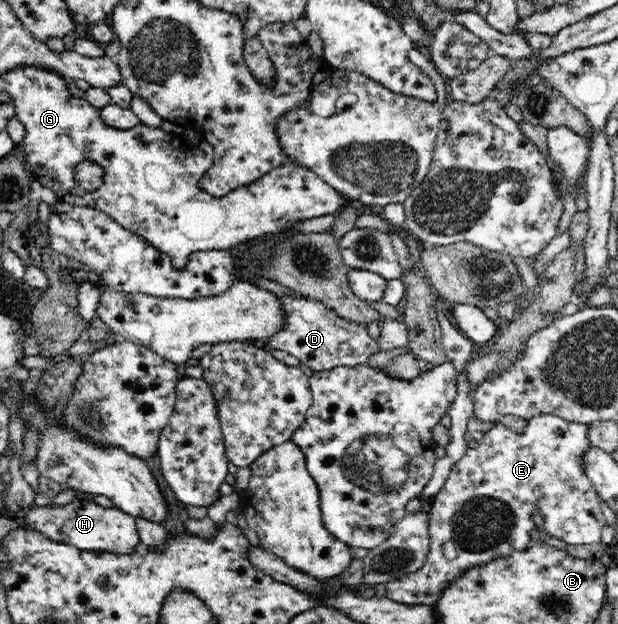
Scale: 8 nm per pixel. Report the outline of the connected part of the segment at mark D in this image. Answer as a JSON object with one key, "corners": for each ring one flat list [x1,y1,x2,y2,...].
{"corners":[[296,294,294,297,285,295,280,303,287,315,287,327,273,335,271,339,260,342,268,349,281,349,289,355,297,357,300,363,311,367,314,372,327,371,339,366,358,366,365,363,370,355,379,351,378,343,369,336,367,325,356,325,335,313,319,300,305,298]]}

